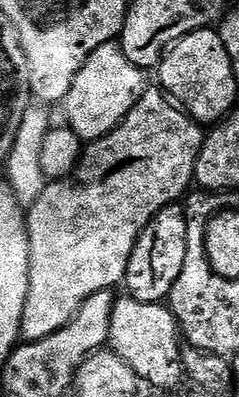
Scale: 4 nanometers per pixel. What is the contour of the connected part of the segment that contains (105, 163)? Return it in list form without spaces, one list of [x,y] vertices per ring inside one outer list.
[[[148,88],[115,130],[91,143],[81,153],[74,171],[76,182],[52,180],[45,185],[42,196],[31,203],[26,214],[30,240],[30,288],[26,308],[22,308],[20,336],[24,342],[37,342],[58,332],[80,311],[87,298],[123,283],[128,258],[146,224],[150,224],[162,208],[179,203],[189,193],[205,137],[205,127],[191,114],[173,105],[163,90]]]

